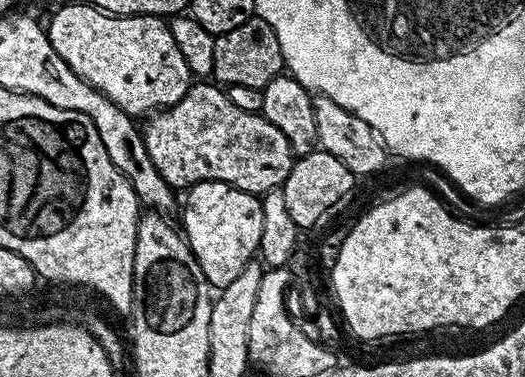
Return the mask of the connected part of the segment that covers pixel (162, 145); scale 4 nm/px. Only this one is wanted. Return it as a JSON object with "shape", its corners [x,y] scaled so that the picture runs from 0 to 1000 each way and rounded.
{"shape":[[[392,212],[371,215],[337,276],[299,294],[286,318],[270,345],[270,369],[282,393],[282,414],[290,414],[290,435],[297,435],[297,456],[312,467],[326,499],[360,499],[377,483],[430,483],[474,515],[497,520],[512,504],[531,501],[560,443],[560,395],[526,329],[510,329],[497,297],[465,297],[465,286],[442,276],[421,225]]]}

